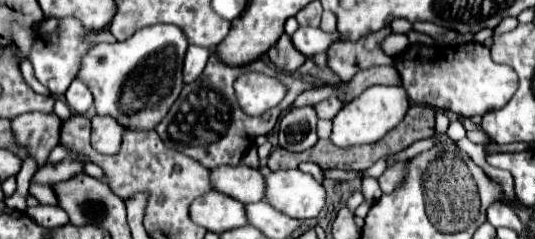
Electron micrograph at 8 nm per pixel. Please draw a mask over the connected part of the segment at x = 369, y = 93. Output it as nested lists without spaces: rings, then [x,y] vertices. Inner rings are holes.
[[[372,86],[366,88],[358,98],[344,104],[344,108],[334,116],[334,128],[330,140],[338,148],[360,146],[368,142],[378,142],[388,130],[392,130],[408,110],[408,94],[402,86]]]

